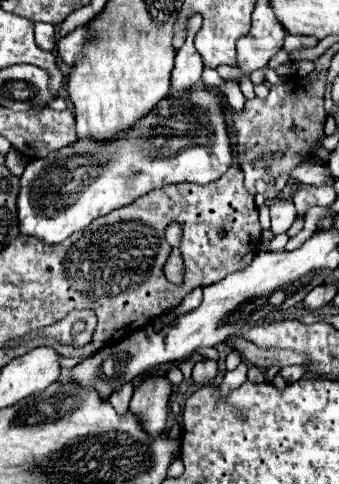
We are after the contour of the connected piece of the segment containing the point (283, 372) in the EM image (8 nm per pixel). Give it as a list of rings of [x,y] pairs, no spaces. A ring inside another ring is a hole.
[[[287,366],[287,368],[279,370],[279,376],[283,376],[285,382],[295,382],[301,376],[305,376],[305,372],[301,372],[301,366]]]

